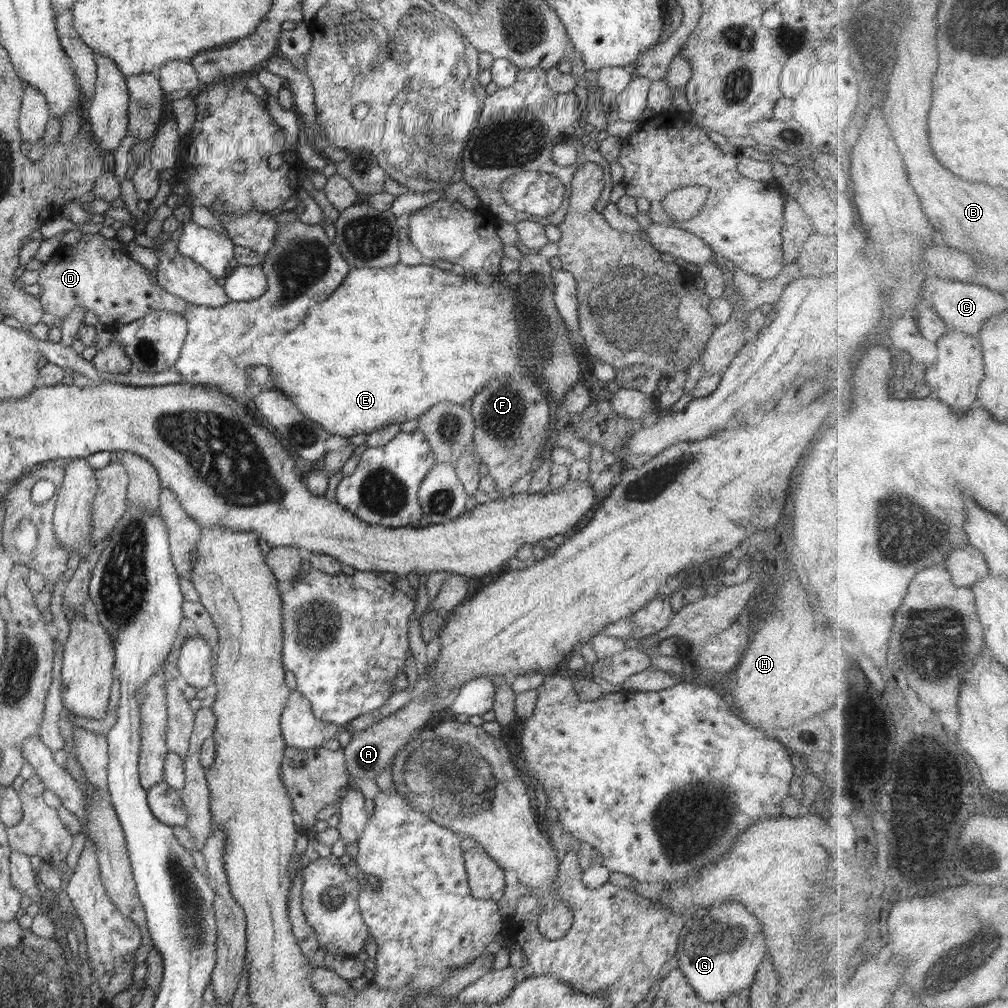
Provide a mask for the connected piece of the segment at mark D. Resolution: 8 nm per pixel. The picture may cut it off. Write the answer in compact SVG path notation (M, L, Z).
M100 233L83 234L74 246L62 246L39 270L37 281L42 288L39 299L45 312L63 322L77 306L85 312L94 312L108 329L144 318L153 310L172 310L176 314L186 308L186 301L166 292L156 277L127 253L127 244L117 238L106 238Z

